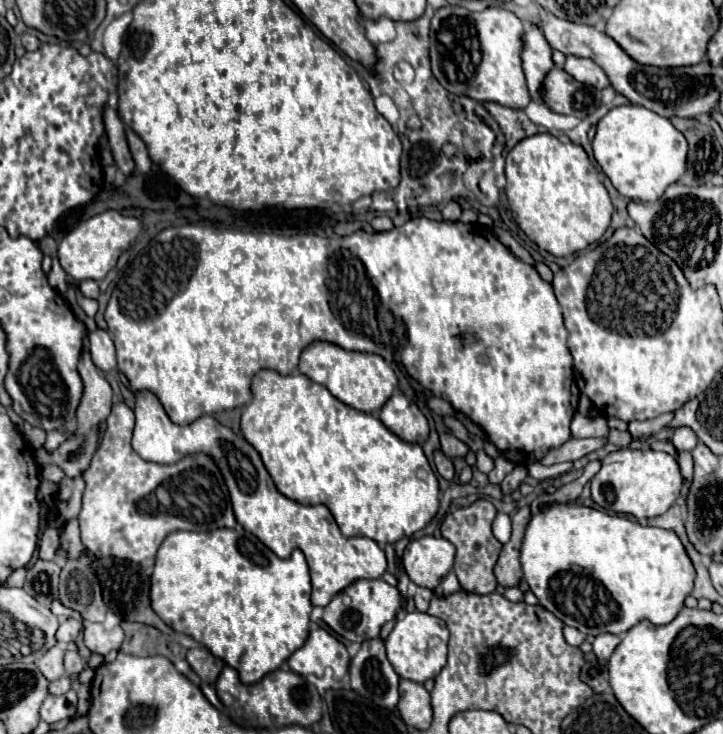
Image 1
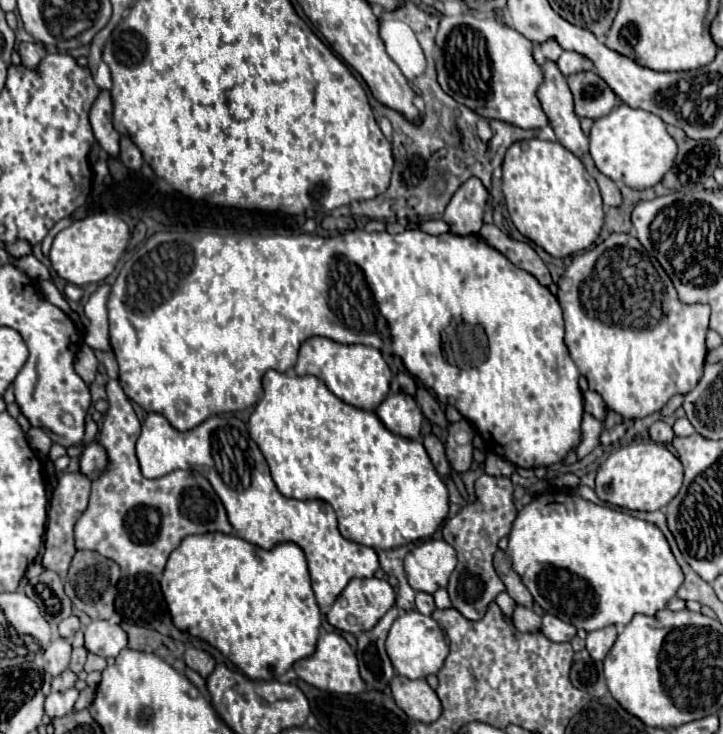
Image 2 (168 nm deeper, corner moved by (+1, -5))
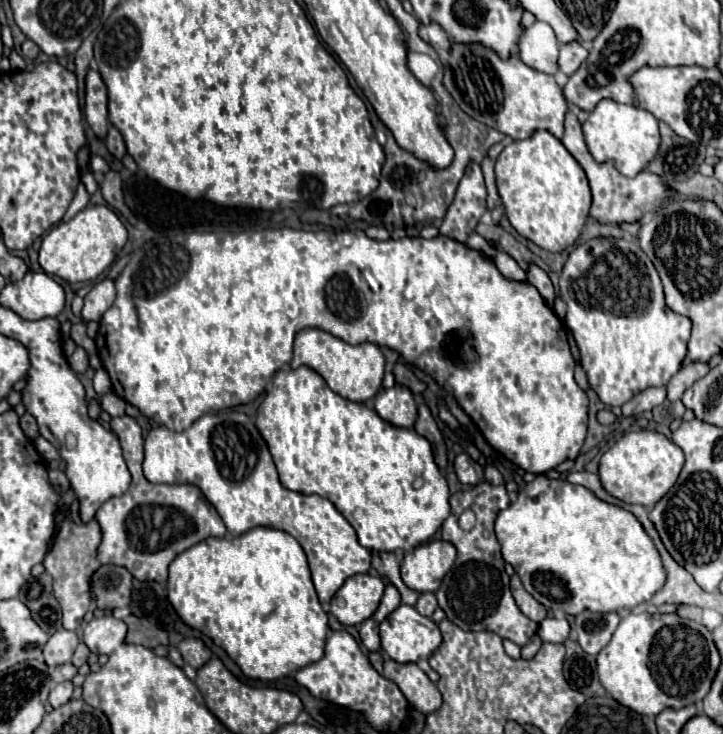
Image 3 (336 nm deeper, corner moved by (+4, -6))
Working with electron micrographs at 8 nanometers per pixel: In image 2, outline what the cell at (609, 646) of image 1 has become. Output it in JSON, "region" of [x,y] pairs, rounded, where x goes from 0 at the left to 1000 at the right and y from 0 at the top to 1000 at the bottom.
{"region":[[[840,853],[834,858],[823,858],[812,864],[812,888],[817,891],[820,899],[834,899],[840,894],[840,888],[845,886],[845,880],[853,872],[853,856],[851,853]]]}

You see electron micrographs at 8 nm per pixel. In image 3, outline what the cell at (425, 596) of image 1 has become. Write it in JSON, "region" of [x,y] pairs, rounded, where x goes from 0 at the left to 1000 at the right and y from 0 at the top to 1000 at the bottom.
{"region":[[[584,808],[581,816],[578,816],[578,822],[575,822],[578,835],[586,838],[586,841],[598,841],[598,835],[600,835],[603,827],[606,827],[603,824],[603,813],[598,808]]]}

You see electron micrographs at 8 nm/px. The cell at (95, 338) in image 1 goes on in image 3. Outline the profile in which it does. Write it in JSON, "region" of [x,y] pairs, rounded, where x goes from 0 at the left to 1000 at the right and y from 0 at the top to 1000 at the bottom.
{"region":[[[141,380],[136,383],[122,402],[116,405],[116,421],[113,421],[113,432],[116,437],[138,437],[141,426],[155,416],[160,405],[160,394],[158,394],[158,383],[155,380]]]}

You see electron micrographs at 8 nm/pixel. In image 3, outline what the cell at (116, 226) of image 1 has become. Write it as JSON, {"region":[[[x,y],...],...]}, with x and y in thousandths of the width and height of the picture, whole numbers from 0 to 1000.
{"region":[[[124,279],[108,287],[97,301],[75,307],[61,320],[55,334],[55,361],[64,372],[94,386],[127,383],[155,361],[174,326],[174,309],[158,286],[149,285],[147,279]]]}

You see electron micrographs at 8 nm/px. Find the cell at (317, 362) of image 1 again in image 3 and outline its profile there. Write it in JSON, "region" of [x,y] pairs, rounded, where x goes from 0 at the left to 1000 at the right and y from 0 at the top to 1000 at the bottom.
{"region":[[[418,448],[409,454],[407,462],[407,486],[401,500],[409,503],[415,497],[426,497],[434,505],[440,505],[454,527],[467,535],[470,541],[481,546],[509,546],[515,544],[531,514],[531,484],[517,467],[495,467],[495,470],[481,470],[479,465],[445,451],[445,448]]]}

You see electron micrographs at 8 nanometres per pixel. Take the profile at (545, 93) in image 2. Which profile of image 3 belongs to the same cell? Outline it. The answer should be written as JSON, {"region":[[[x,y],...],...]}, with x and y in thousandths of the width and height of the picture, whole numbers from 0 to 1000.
{"region":[[[786,151],[783,157],[783,178],[777,187],[777,198],[788,206],[788,211],[802,222],[802,228],[808,230],[816,257],[819,257],[819,282],[816,282],[816,298],[822,298],[824,304],[888,304],[893,290],[905,290],[913,282],[918,282],[929,268],[935,268],[935,257],[924,255],[921,247],[896,233],[888,230],[877,244],[869,244],[863,238],[855,236],[855,230],[849,228],[846,219],[838,222],[824,222],[822,214],[816,211],[811,195],[808,195],[808,184],[805,184],[805,173],[797,162],[797,157],[791,151]]]}

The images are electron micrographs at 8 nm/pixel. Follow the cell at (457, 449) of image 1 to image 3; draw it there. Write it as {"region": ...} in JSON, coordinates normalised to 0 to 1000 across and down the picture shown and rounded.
{"region":[[[636,617],[636,620],[631,623],[628,639],[631,639],[633,653],[636,653],[642,661],[661,661],[661,658],[669,655],[669,636],[661,634],[658,628],[653,628],[647,617]]]}

